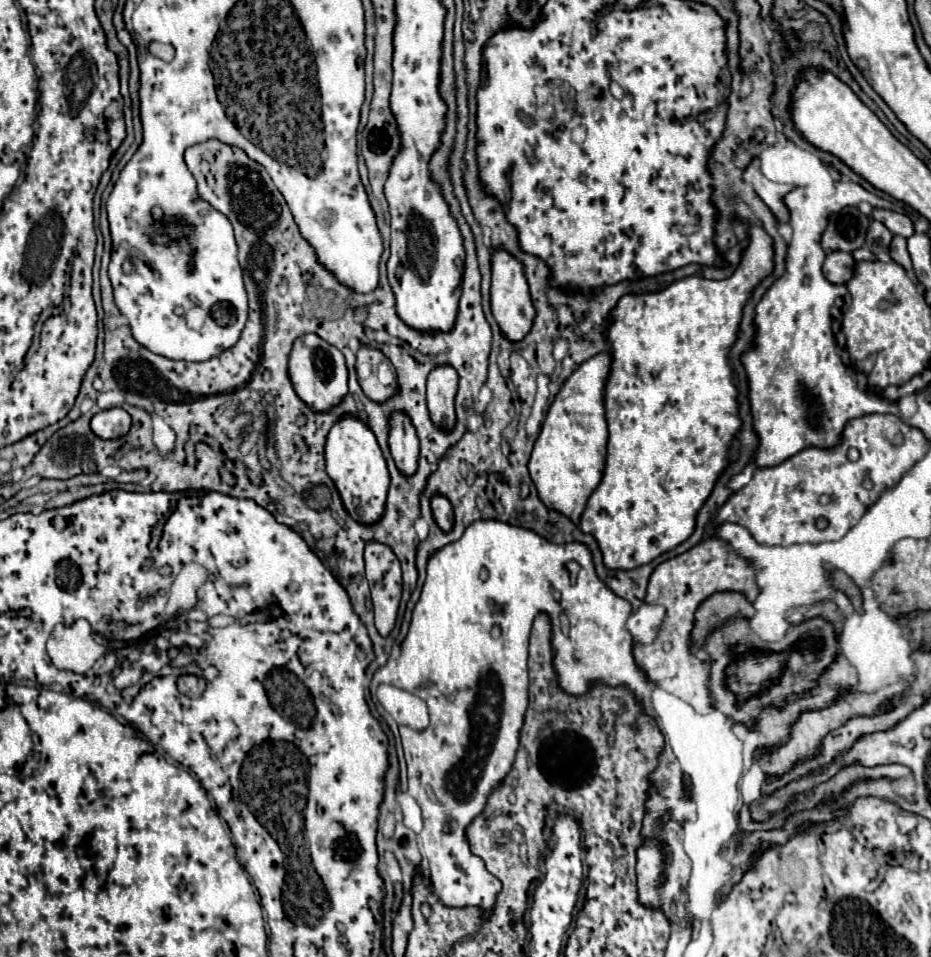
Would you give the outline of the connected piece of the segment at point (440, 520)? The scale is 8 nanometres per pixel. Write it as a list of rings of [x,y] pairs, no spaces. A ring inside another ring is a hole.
[[[437,494],[431,500],[431,508],[433,508],[433,518],[439,524],[439,528],[443,532],[449,532],[453,528],[453,508],[451,508],[449,500],[445,496]]]

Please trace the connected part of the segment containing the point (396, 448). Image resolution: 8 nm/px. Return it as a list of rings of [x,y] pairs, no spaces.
[[[395,412],[391,418],[389,448],[401,474],[413,476],[419,460],[419,440],[415,436],[415,428],[411,420],[401,412]]]

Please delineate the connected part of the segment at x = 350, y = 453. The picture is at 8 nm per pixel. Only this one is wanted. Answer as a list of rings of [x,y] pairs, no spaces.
[[[343,416],[329,432],[325,446],[327,474],[335,482],[339,496],[343,500],[345,510],[353,520],[361,524],[375,524],[381,520],[385,512],[387,488],[389,488],[389,472],[383,458],[383,452],[373,436],[373,432],[357,418]]]

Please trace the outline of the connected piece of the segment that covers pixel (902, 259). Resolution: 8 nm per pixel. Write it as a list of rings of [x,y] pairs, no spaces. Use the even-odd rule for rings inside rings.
[[[895,236],[893,242],[891,242],[891,258],[901,264],[907,272],[911,270],[911,258],[909,258],[909,252],[907,252],[907,240],[903,236]]]

